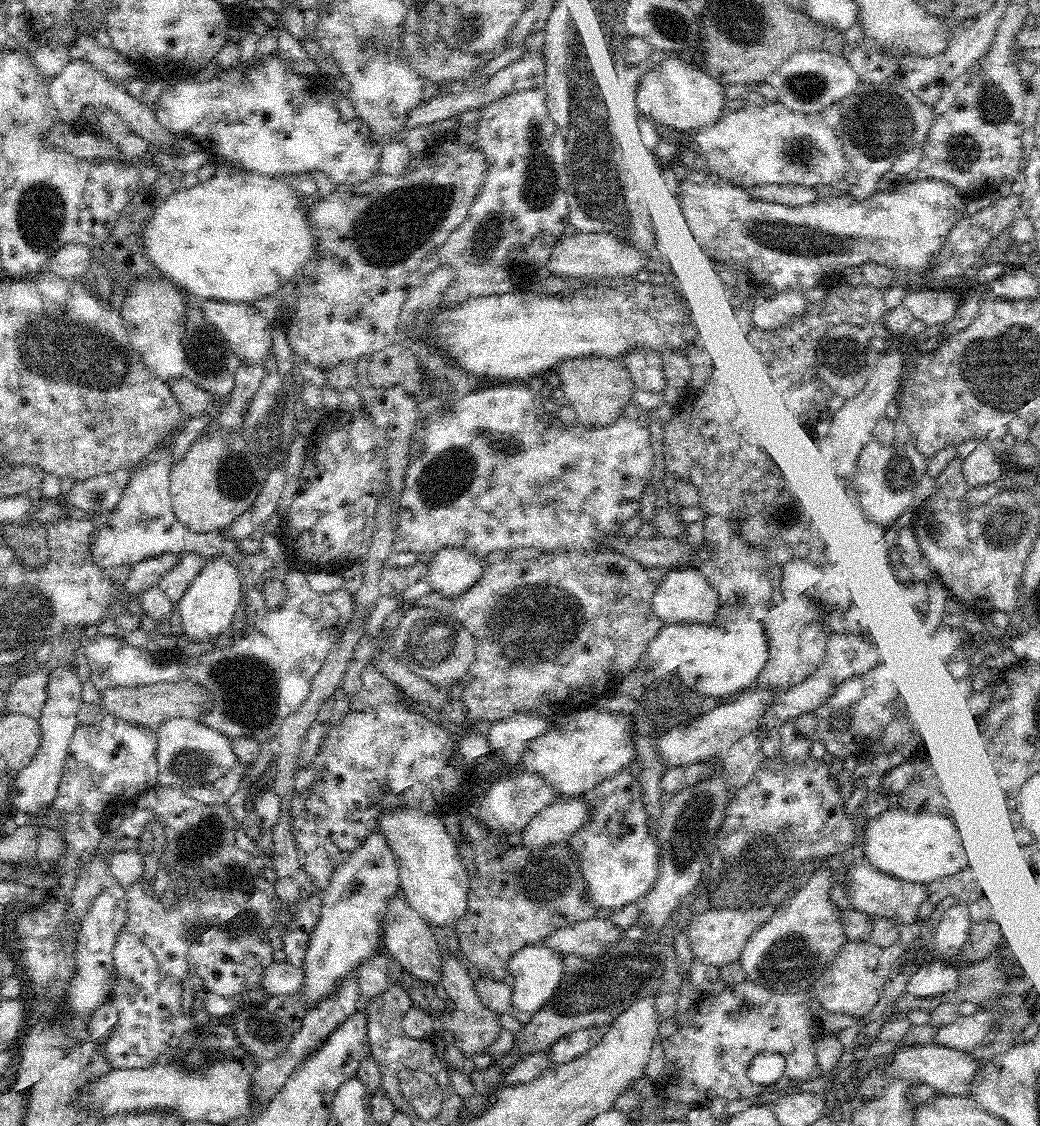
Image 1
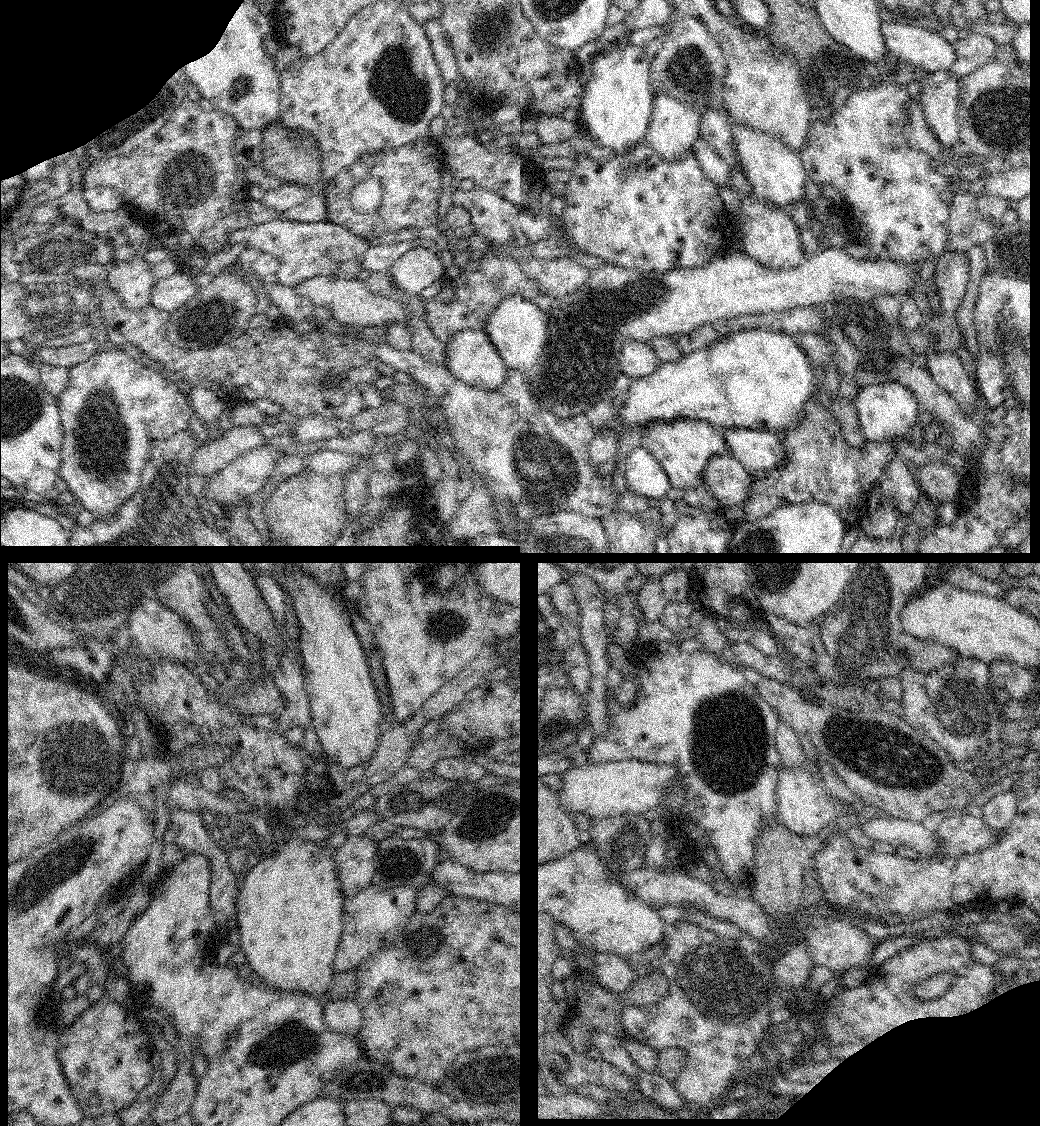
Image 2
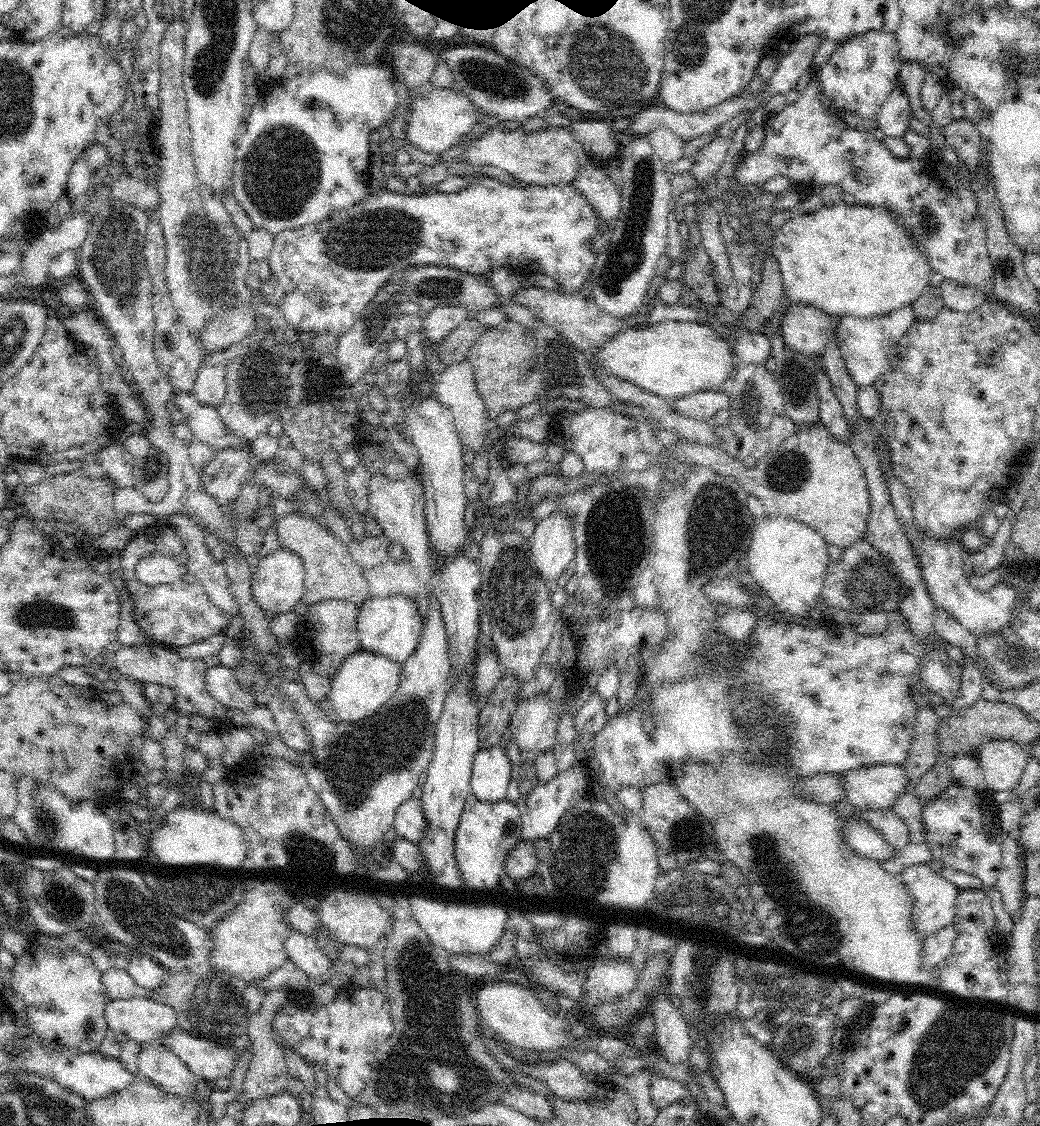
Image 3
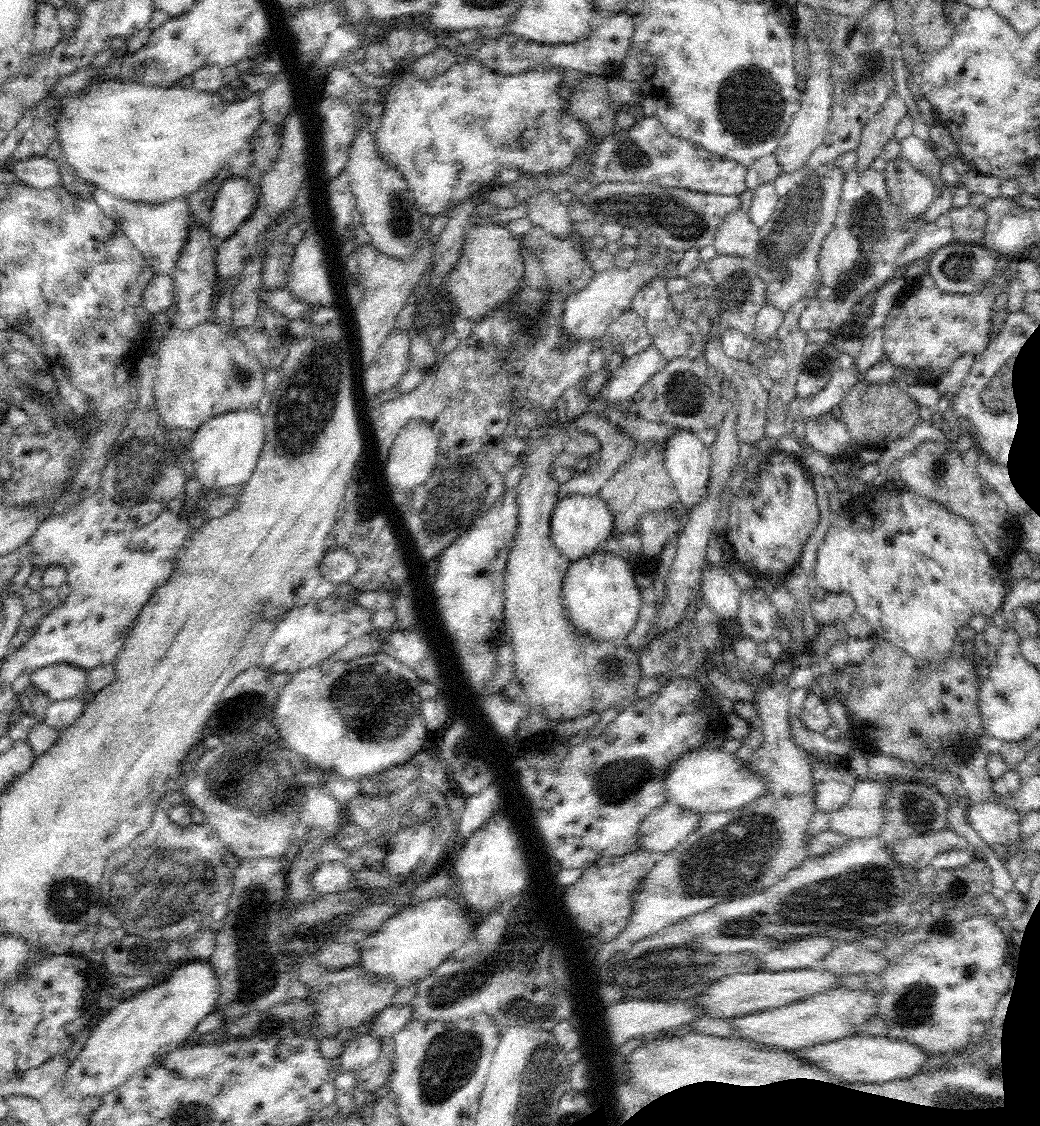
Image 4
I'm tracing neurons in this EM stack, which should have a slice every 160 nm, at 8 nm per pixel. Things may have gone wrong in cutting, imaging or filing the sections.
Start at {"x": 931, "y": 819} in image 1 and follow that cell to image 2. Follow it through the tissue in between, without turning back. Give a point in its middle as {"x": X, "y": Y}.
{"x": 616, "y": 108}

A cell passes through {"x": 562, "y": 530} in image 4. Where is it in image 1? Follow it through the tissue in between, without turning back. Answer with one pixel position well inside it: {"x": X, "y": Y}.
{"x": 684, "y": 596}

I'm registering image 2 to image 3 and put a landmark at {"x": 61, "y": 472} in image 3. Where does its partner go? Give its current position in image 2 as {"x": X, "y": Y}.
{"x": 249, "y": 155}

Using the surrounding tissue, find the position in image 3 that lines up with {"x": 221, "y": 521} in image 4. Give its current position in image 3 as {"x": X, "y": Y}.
{"x": 771, "y": 621}

